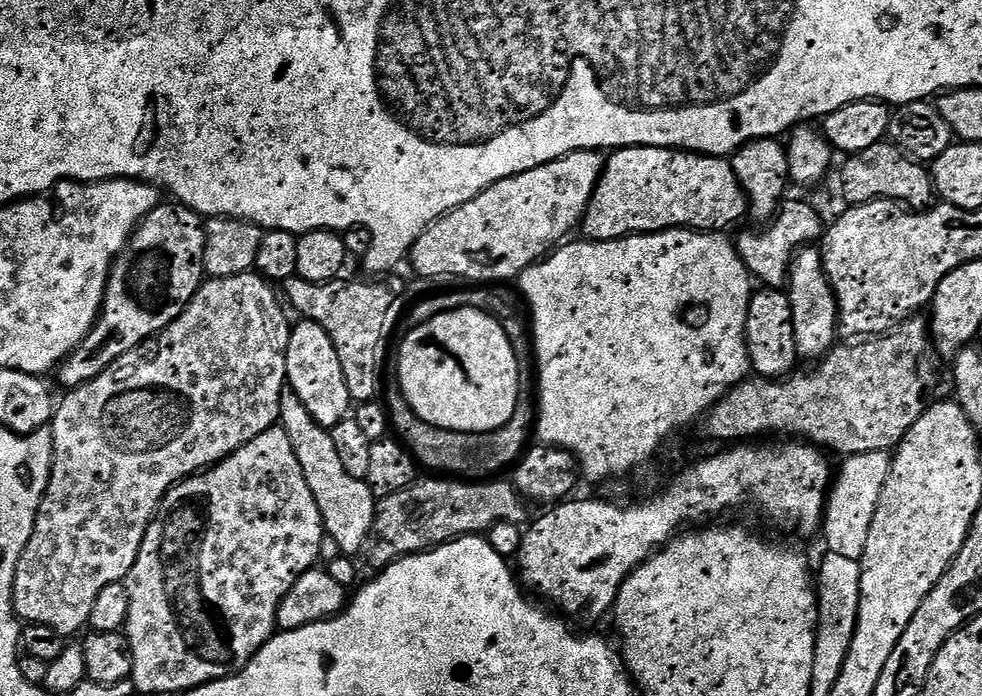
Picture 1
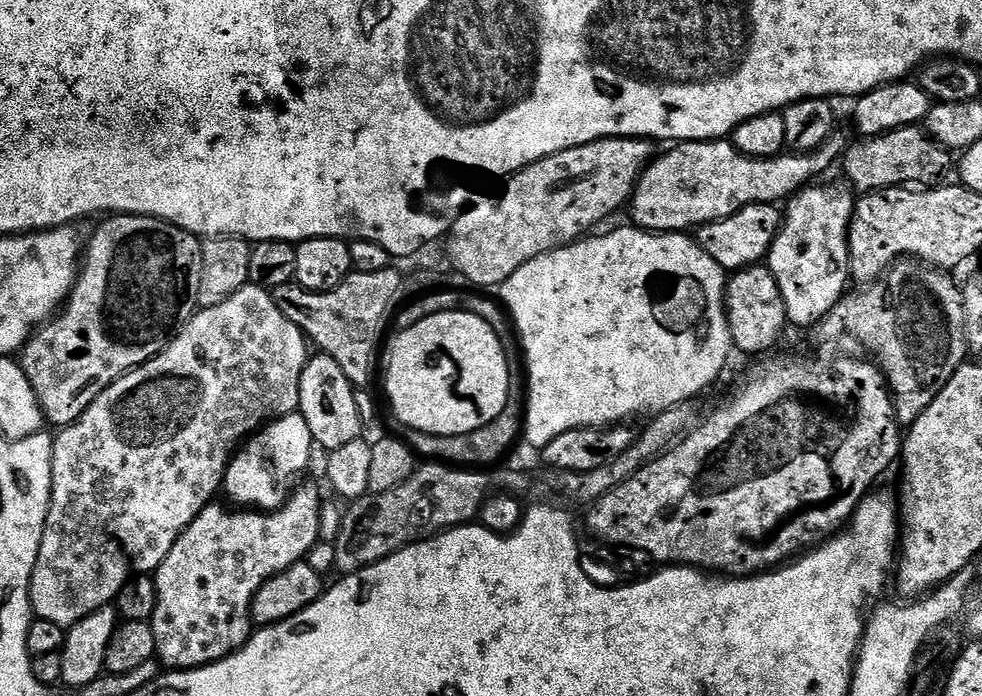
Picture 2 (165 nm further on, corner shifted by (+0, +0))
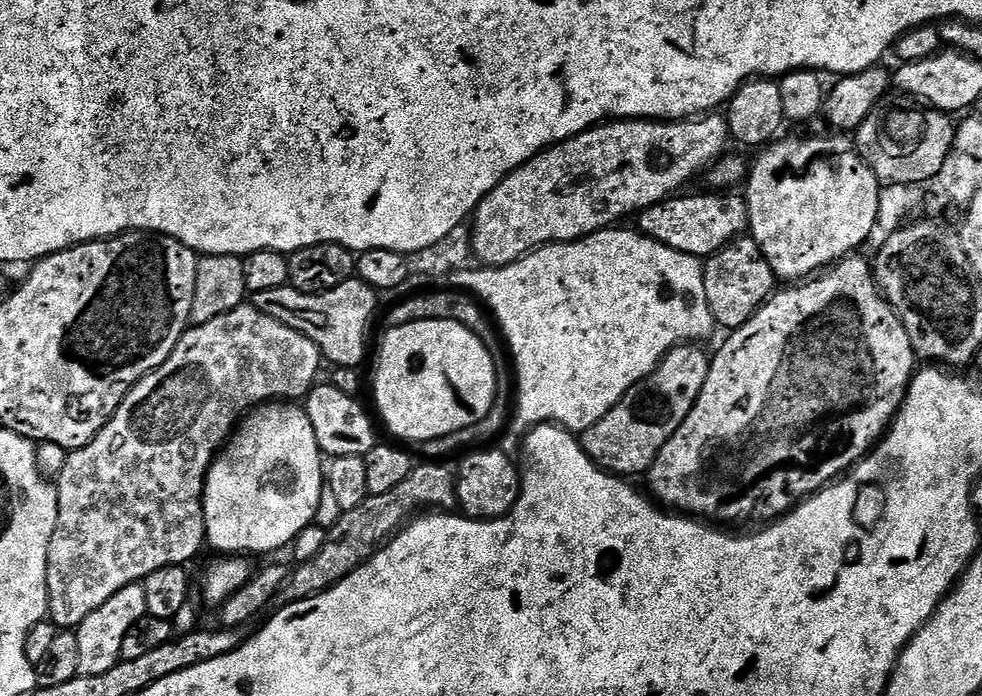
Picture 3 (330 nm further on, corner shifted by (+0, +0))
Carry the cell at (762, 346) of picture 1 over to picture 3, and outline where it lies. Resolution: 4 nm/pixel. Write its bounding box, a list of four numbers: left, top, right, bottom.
[704,238,778,329]

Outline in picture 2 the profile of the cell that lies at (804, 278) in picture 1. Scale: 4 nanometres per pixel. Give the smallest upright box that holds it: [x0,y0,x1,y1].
[766,186,853,328]

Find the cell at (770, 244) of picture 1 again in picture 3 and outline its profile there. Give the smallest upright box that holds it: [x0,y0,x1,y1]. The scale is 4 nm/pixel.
[638,190,749,258]

